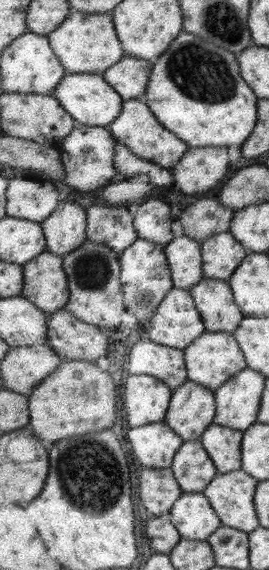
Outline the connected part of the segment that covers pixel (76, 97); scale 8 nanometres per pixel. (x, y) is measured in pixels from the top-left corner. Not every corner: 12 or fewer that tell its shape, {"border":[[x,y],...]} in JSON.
{"border":[[67,73],[55,94],[67,113],[107,127],[123,97],[100,73]]}

